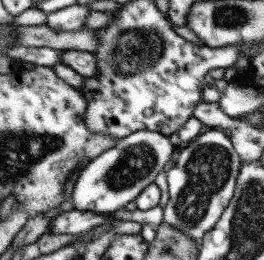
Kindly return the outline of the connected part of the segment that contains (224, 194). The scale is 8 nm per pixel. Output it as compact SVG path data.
M220 128L203 130L191 142L181 145L175 165L166 174L169 202L163 210L163 223L200 244L233 200L241 162L229 133Z

